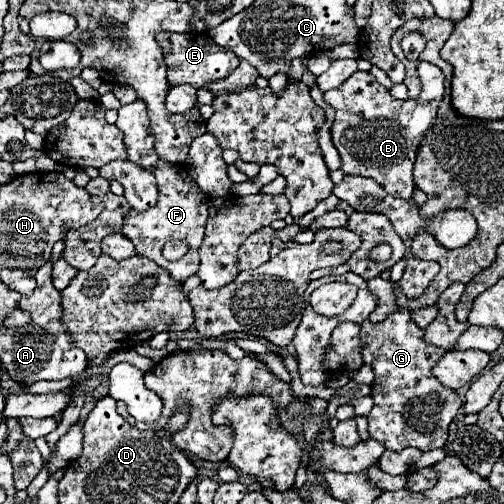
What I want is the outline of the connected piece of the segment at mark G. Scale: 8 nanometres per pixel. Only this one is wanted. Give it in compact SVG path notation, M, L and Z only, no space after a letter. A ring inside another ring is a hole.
M404 308L392 312L392 316L378 324L364 320L360 324L360 344L364 346L364 362L374 370L374 408L368 416L370 436L388 450L404 450L410 446L418 450L444 448L448 426L462 406L460 396L432 376L436 358L444 356L446 350L428 344L424 330L416 326L410 310Z

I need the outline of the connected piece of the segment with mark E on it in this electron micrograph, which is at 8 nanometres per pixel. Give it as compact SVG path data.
M190 30L186 34L164 32L156 40L160 42L160 46L164 50L170 86L190 84L194 88L202 88L206 82L220 80L220 78L228 76L228 72L232 72L240 64L238 56L232 50L214 44L214 40L208 34L202 34L202 32L196 32L196 30Z

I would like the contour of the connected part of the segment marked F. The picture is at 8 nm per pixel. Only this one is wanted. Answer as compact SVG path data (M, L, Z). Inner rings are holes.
M160 160L160 168L156 168L154 176L156 176L156 182L160 188L160 200L158 200L156 208L150 208L148 212L142 212L142 214L136 214L132 210L128 214L128 220L124 222L122 234L134 242L136 252L140 256L146 256L146 258L154 260L156 264L160 264L176 280L186 280L188 276L196 274L198 264L200 264L198 246L200 246L200 240L204 238L204 226L208 220L208 204L206 204L208 196L204 196L204 192L200 192L200 188L196 188L196 182L192 180L192 176L186 172L184 166L166 164L164 160ZM168 240L184 240L190 246L190 252L178 262L168 262L162 256L162 246Z

